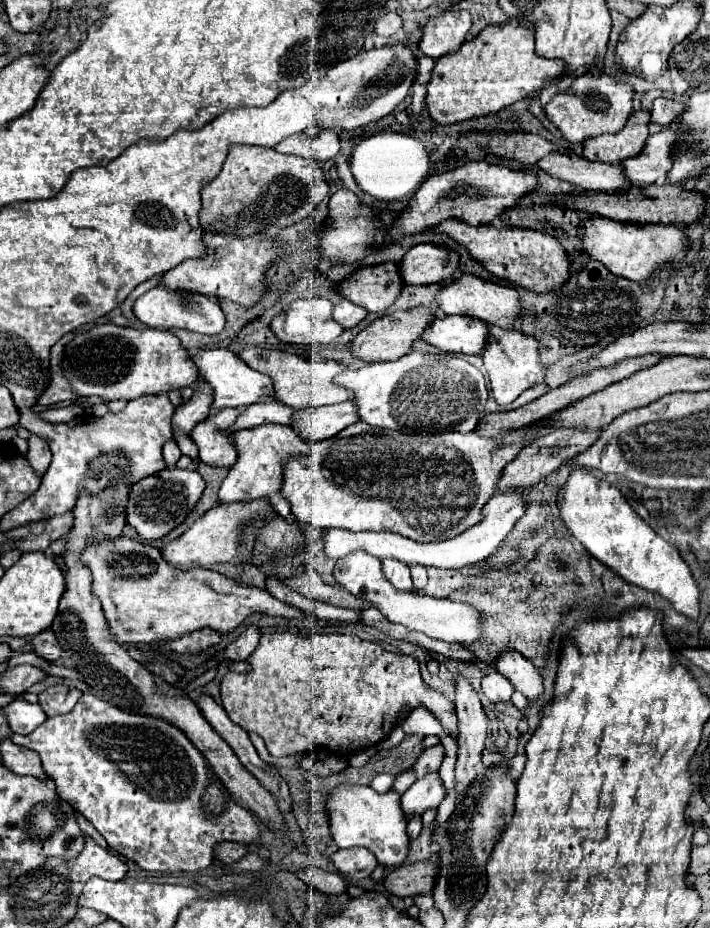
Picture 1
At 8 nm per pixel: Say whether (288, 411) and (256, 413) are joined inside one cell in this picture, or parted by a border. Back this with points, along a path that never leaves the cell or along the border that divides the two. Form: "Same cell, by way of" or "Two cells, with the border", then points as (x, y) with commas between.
Same cell, by way of (272, 412)

